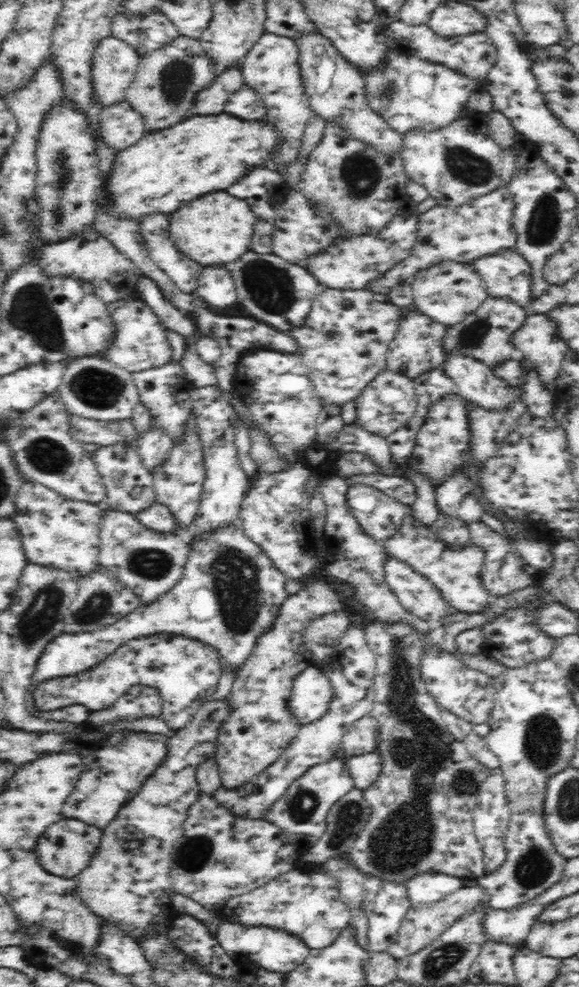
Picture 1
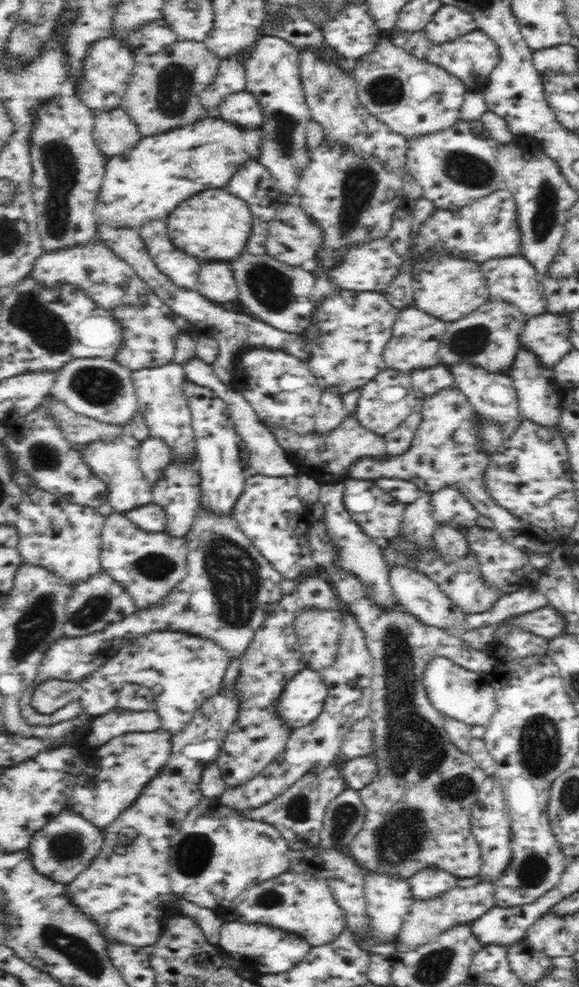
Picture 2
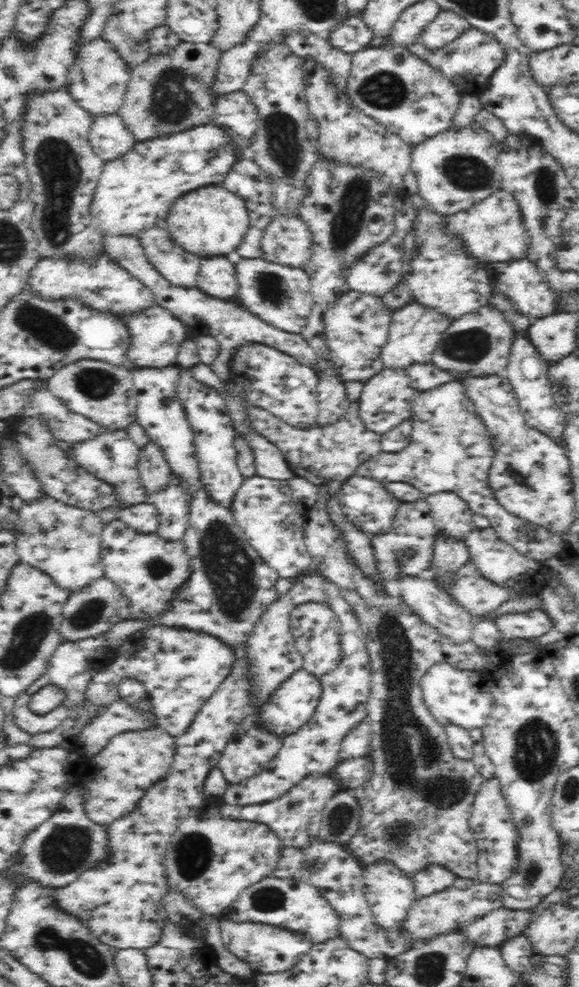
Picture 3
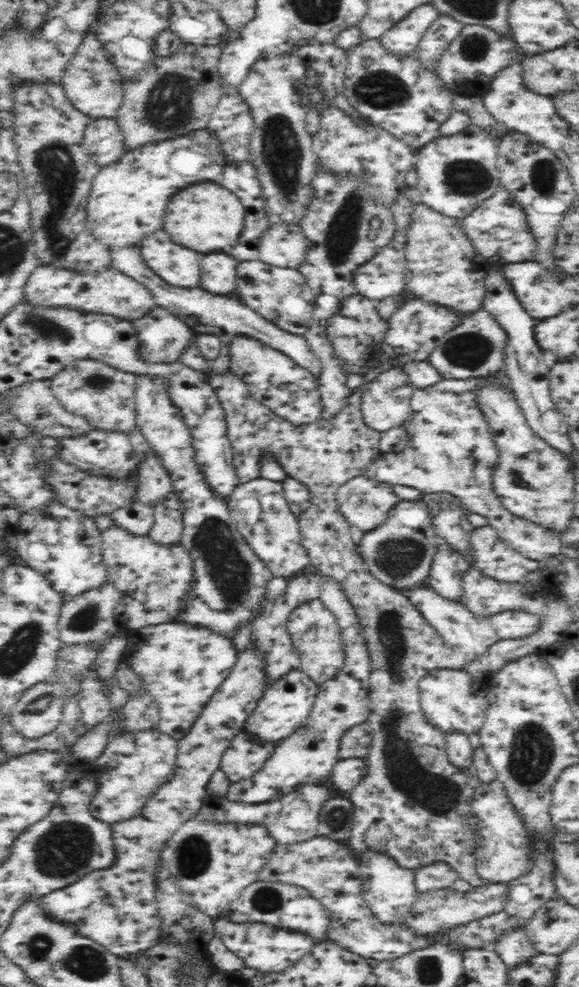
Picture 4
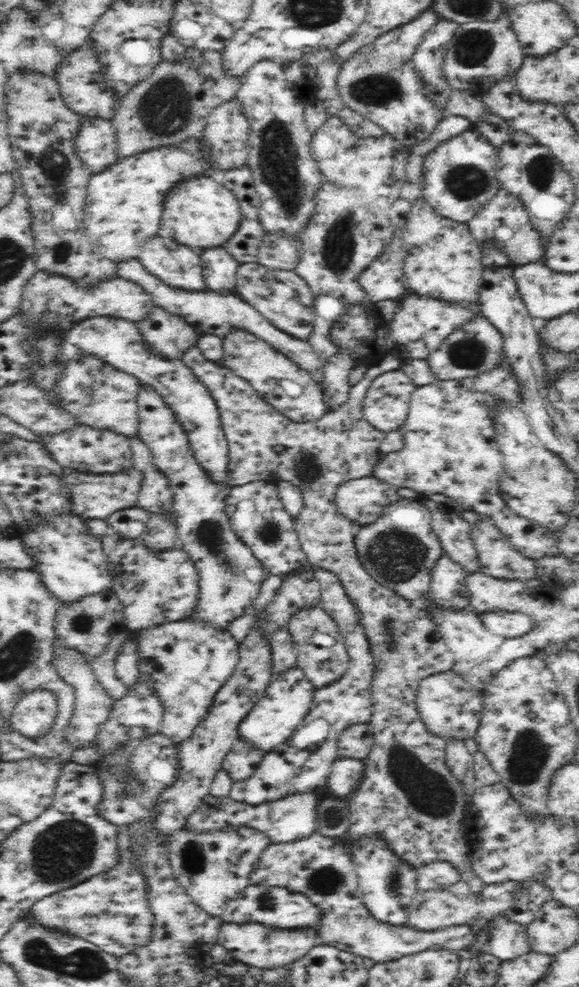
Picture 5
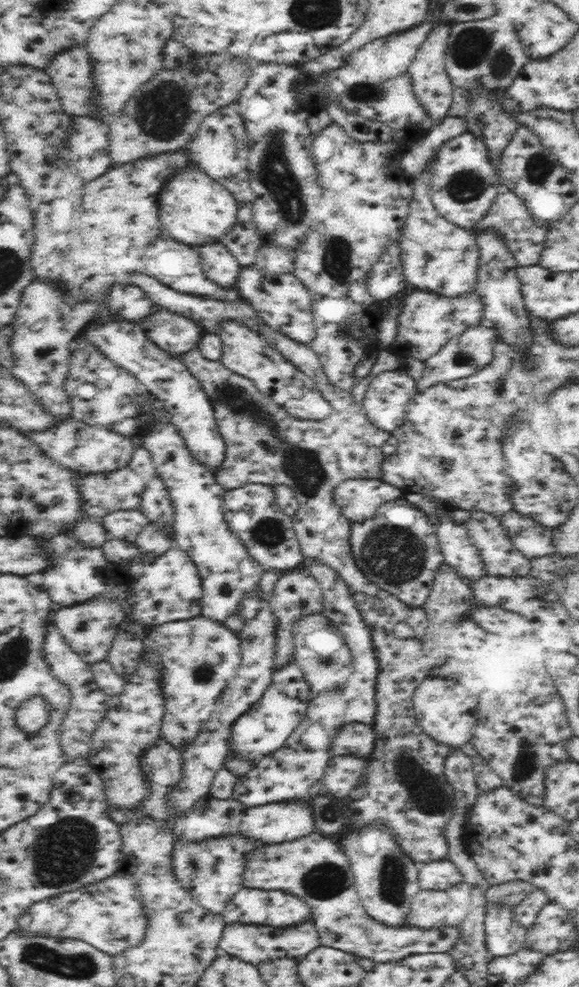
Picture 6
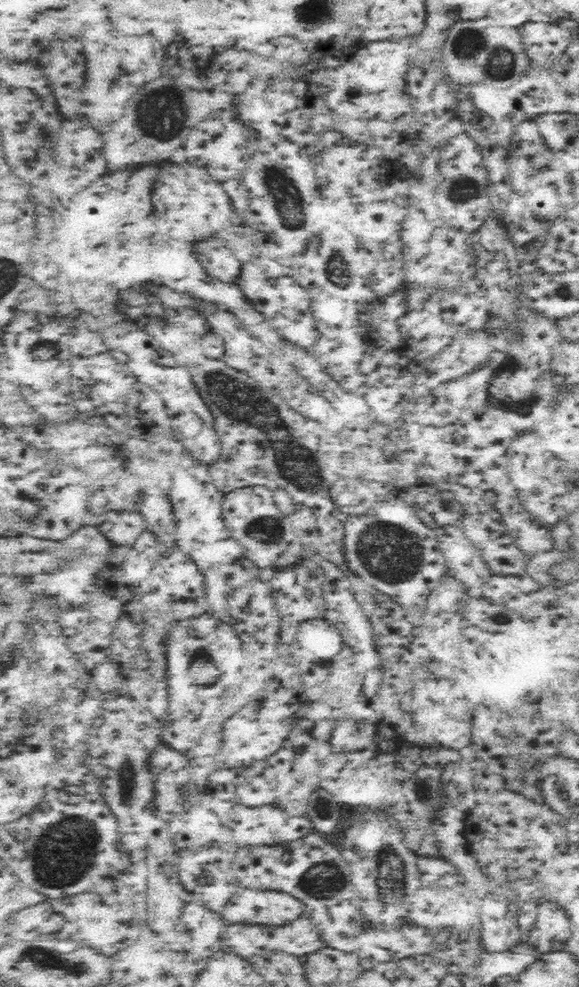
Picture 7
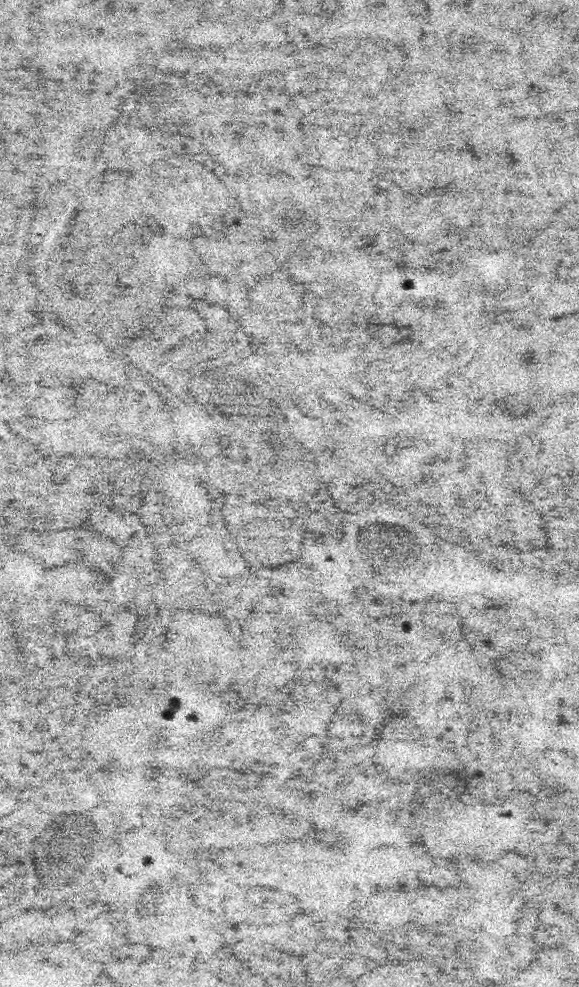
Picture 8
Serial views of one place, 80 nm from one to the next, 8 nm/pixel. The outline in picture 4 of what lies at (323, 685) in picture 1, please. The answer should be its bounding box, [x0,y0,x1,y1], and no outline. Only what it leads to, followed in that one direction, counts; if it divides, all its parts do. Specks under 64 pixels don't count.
[244,668,318,742]

